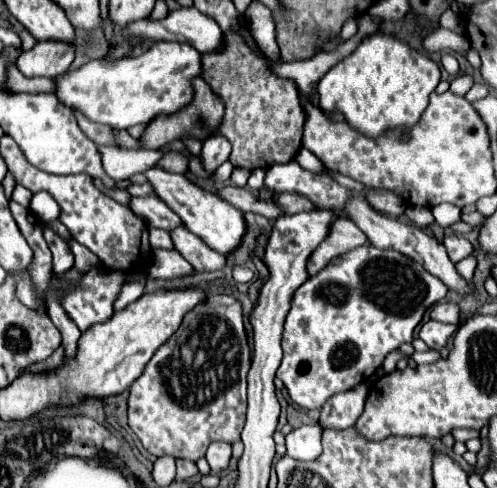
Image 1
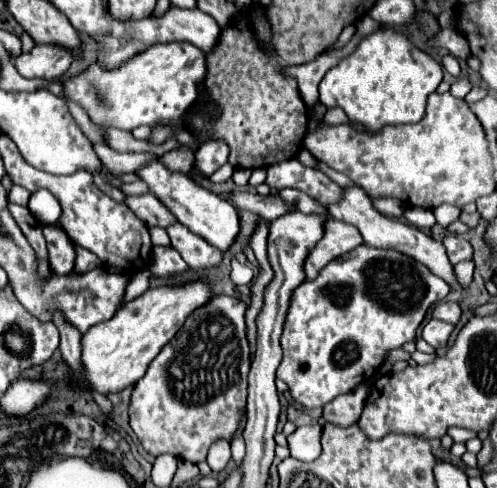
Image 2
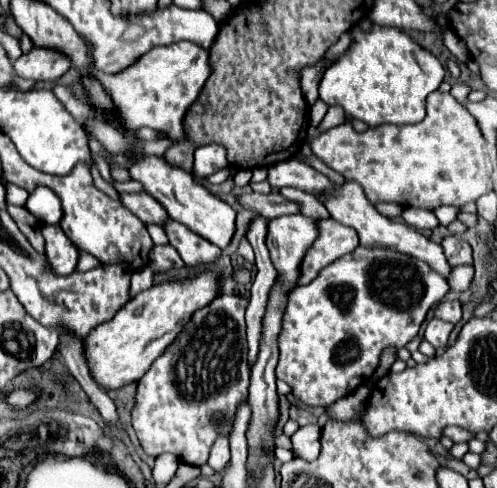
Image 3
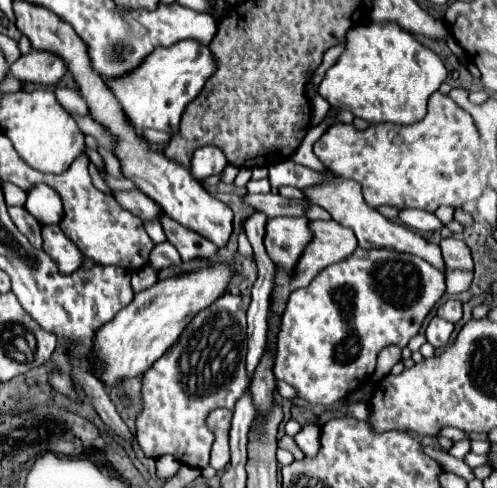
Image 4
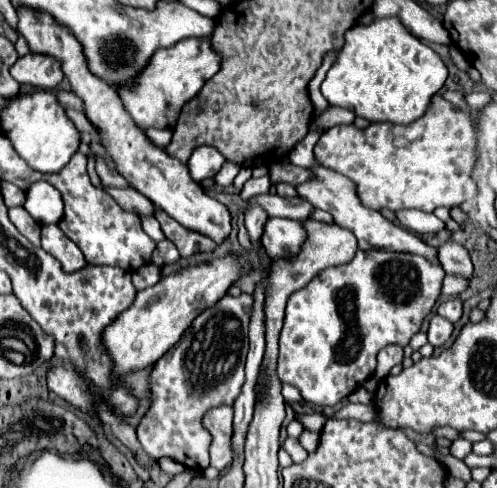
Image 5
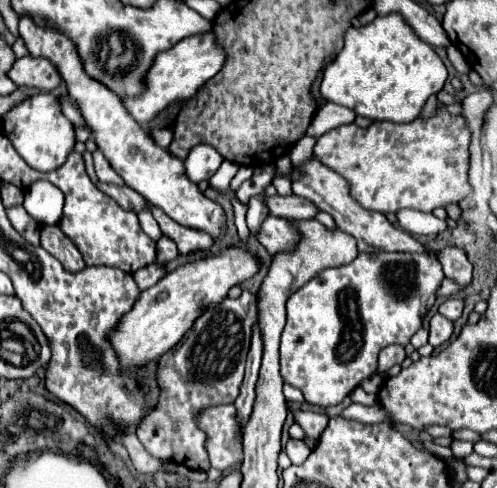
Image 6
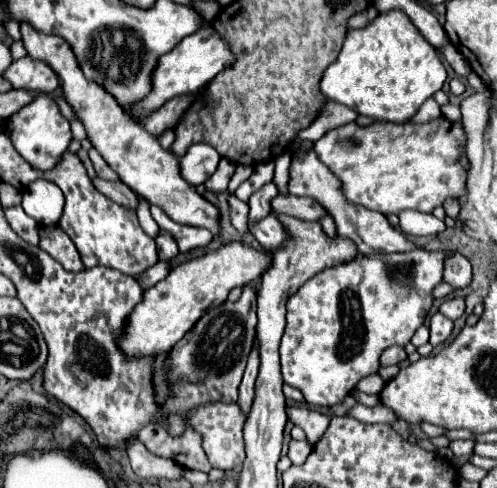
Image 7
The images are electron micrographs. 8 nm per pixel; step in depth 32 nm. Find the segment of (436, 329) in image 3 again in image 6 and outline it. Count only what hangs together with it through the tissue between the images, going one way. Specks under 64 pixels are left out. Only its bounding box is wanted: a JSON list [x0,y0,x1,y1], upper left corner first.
[430,314,452,346]

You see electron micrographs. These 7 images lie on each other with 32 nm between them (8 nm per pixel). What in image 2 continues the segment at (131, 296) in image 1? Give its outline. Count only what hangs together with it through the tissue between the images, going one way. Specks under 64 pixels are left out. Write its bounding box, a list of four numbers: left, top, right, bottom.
[120,270,150,306]

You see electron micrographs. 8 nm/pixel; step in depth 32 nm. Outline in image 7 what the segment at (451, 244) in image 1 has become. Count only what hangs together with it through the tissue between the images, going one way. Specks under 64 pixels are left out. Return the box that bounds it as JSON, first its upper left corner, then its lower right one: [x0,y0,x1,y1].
[444,250,472,288]

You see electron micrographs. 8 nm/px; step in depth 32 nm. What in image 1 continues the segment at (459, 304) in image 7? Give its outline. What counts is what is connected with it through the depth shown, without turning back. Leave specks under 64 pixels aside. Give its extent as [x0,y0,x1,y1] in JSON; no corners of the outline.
[430,302,458,324]

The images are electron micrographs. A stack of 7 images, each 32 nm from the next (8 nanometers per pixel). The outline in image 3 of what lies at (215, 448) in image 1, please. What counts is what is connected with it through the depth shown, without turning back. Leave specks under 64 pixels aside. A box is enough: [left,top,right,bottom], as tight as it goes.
[208,436,230,472]

